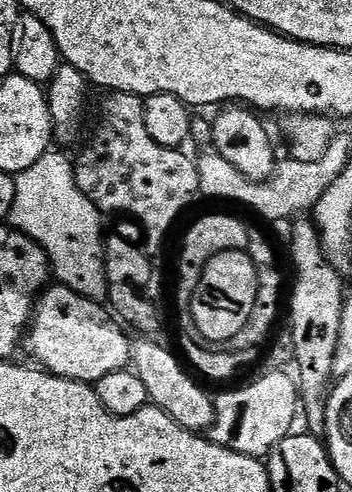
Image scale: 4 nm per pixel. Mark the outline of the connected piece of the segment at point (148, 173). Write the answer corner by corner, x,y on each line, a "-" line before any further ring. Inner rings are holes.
117,92
106,98
108,100
103,104
99,125
95,128
95,141
79,157
74,157
75,181
81,194
85,194
85,198
89,198
89,202
93,202
100,213
116,212
119,216
132,216
139,220
140,226
147,231
146,251
154,254
162,246
175,219
190,206
194,196
200,195
199,166
194,159
191,161
186,156
186,151
162,148
157,142
153,142
153,138
149,138
149,129
145,126
144,97

